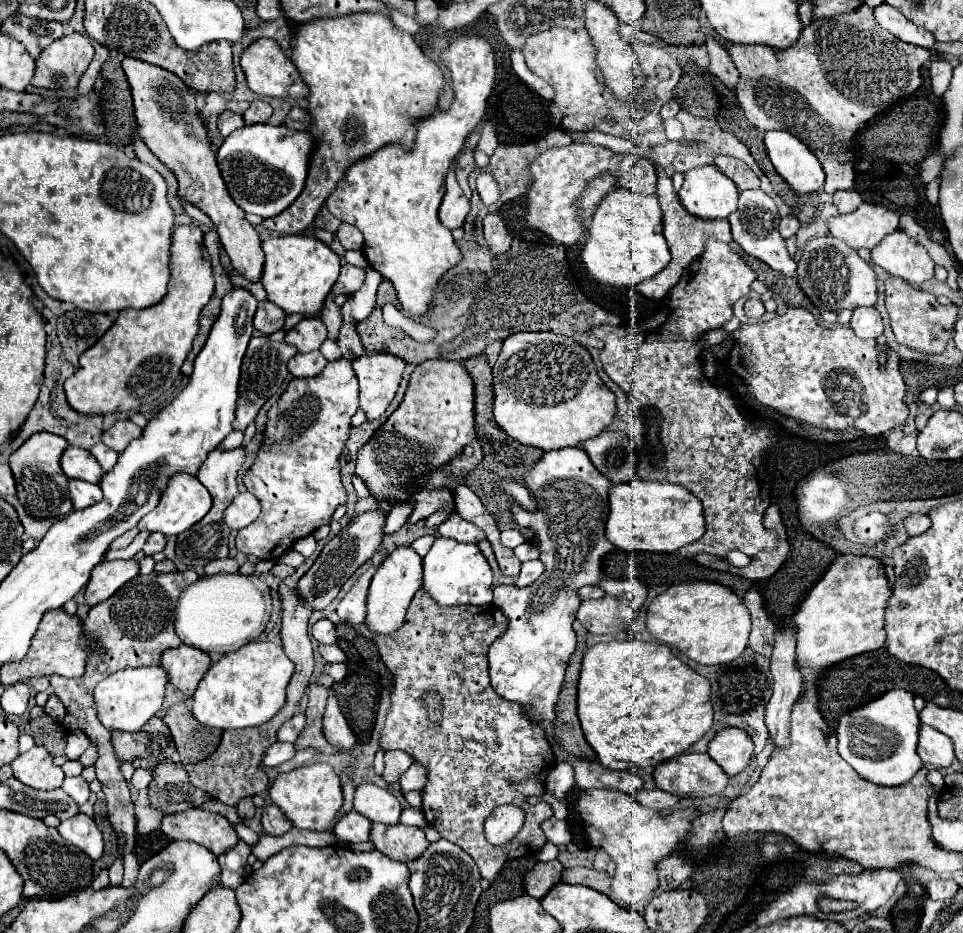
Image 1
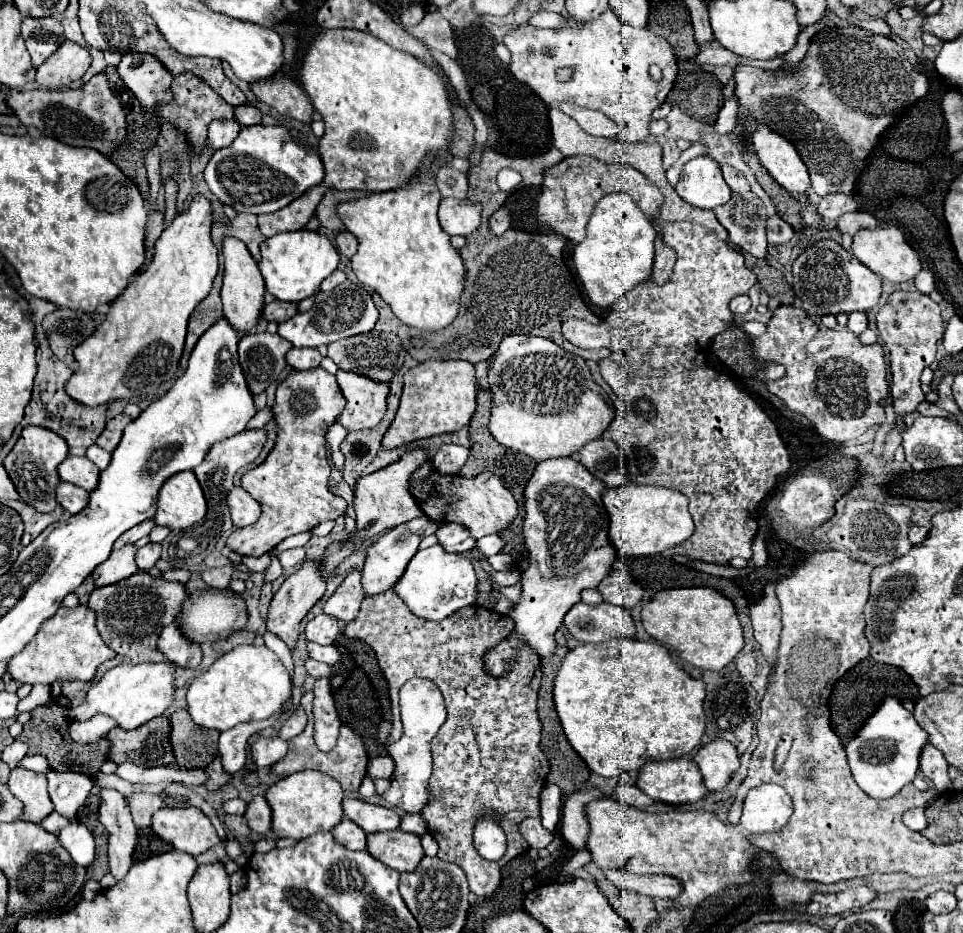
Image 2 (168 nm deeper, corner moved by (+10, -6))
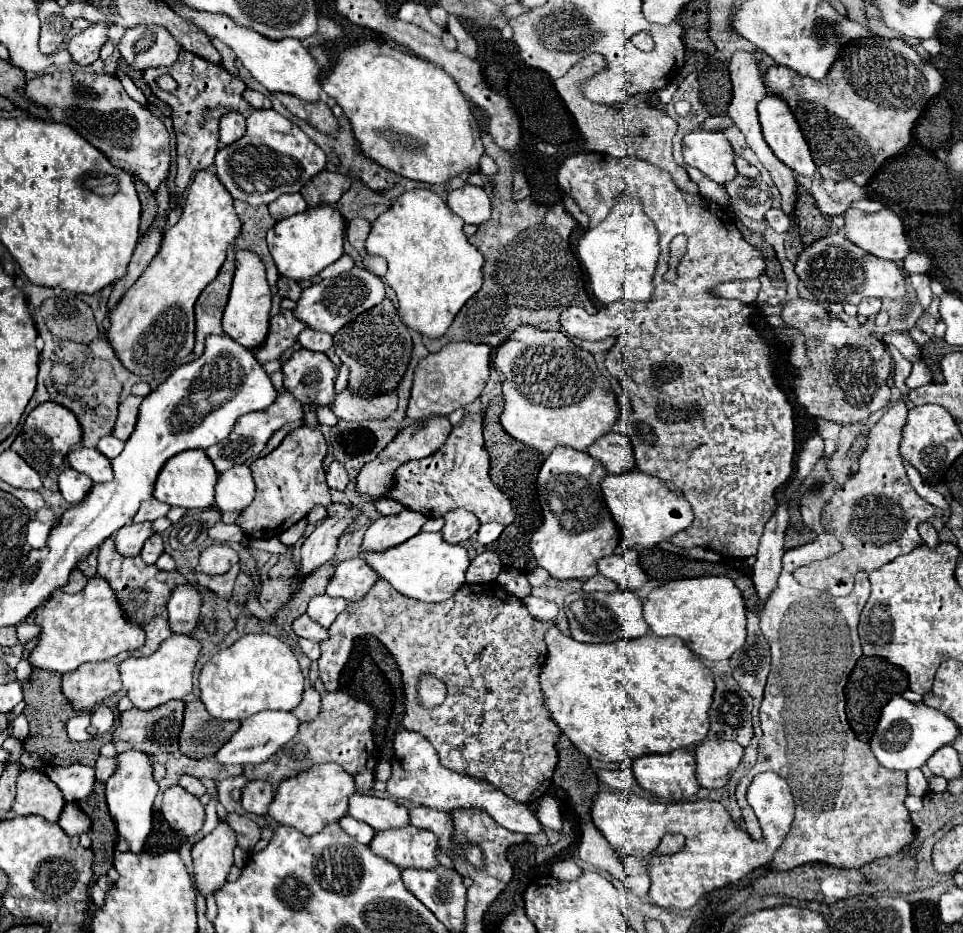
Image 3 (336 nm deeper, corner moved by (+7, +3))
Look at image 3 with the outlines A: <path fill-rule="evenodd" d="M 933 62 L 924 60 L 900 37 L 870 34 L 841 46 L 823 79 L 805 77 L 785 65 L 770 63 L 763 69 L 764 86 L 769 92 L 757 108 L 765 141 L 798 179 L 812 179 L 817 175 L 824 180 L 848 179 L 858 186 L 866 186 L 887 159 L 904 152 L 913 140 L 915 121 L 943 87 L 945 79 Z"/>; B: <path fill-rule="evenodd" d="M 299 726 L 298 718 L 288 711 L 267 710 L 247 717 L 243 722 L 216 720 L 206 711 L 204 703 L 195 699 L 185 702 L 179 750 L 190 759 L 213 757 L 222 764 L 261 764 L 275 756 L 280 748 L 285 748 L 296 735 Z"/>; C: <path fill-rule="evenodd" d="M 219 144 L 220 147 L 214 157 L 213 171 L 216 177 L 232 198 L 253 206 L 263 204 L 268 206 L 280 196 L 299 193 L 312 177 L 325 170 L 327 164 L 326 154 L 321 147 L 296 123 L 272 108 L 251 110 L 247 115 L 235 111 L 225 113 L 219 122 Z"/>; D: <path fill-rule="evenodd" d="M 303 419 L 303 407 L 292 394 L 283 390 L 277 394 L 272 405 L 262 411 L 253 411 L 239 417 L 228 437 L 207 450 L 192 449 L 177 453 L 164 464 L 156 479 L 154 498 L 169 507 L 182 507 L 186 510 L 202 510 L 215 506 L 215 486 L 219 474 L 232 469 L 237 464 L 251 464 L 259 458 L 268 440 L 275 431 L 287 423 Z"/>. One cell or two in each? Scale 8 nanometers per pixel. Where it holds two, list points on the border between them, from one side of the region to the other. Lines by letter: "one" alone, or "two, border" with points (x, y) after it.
A: two, border (768, 92), (772, 92), (777, 96), (794, 117), (810, 151), (817, 174)
B: two, border (241, 722), (237, 731), (213, 756)
C: two, border (246, 115), (244, 133), (229, 144), (220, 146)
D: two, border (205, 450), (205, 454), (218, 474)

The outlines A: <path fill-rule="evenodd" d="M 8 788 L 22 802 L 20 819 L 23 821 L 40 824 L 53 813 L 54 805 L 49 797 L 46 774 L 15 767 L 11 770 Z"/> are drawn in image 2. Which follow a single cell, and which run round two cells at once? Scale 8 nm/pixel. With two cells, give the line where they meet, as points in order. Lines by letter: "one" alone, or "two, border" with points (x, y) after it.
A: one

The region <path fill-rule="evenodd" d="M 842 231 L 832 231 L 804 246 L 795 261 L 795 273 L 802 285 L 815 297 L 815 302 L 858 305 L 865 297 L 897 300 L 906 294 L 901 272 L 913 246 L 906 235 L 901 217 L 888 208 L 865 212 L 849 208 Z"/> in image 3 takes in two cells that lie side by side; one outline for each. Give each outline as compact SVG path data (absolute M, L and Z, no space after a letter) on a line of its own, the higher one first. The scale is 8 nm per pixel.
M849 208L845 212L846 222L842 229L843 235L875 257L892 261L896 266L902 267L906 257L913 253L913 246L906 235L906 226L901 217L888 208L878 212L865 212Z
M832 231L804 246L795 261L795 273L802 285L815 297L815 302L823 305L830 303L849 303L858 305L865 297L883 300L897 300L906 294L904 276L896 263L880 259L857 247L848 240L842 231Z

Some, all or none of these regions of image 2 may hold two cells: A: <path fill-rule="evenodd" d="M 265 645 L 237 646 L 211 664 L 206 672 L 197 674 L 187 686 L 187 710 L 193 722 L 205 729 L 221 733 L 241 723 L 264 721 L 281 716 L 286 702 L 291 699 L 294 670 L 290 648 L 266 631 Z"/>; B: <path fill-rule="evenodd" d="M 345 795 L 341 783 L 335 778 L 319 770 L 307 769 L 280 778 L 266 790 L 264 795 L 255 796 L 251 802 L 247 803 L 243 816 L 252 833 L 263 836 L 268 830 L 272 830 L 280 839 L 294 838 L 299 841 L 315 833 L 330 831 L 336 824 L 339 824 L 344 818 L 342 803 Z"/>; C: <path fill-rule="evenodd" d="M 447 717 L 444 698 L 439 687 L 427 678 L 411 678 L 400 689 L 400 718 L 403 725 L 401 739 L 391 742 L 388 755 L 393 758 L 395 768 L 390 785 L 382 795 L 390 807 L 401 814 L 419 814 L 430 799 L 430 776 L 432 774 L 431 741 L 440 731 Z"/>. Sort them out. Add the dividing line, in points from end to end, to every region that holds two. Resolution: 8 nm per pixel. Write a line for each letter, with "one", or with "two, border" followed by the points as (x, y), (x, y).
A: two, border (265, 645), (282, 661), (284, 667), (291, 675)
B: two, border (264, 794), (271, 810), (271, 829)
C: one

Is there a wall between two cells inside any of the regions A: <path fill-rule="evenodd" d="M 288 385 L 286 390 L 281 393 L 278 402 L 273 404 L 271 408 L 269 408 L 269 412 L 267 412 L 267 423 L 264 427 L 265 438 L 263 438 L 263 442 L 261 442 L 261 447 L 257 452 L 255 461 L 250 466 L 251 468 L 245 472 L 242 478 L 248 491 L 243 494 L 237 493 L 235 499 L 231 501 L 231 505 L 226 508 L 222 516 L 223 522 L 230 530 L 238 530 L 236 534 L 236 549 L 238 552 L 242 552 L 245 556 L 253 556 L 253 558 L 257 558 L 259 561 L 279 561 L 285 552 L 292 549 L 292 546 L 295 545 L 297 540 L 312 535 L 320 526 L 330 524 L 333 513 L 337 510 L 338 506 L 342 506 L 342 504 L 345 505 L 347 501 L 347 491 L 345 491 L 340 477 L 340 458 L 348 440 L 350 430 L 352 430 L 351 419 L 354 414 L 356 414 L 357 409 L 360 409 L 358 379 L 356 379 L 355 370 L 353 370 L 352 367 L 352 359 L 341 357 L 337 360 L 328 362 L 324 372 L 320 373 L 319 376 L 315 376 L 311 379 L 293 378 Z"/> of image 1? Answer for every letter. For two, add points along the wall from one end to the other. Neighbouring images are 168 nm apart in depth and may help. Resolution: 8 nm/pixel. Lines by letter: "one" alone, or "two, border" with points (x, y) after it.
A: two, border (248, 491), (259, 502), (260, 512), (251, 523), (238, 531)

